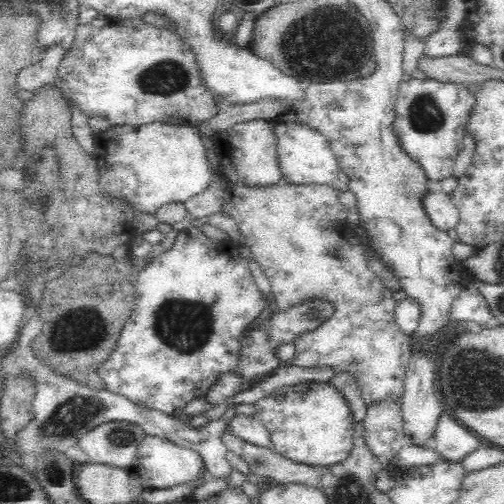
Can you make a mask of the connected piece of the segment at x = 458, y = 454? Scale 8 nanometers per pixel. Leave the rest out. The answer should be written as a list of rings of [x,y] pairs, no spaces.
[[[445,411],[438,421],[431,445],[442,460],[463,462],[475,452],[480,441]]]

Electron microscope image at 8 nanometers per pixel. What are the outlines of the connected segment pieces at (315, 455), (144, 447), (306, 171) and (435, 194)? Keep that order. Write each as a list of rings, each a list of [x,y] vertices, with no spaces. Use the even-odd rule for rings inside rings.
[[[302,380],[298,384],[282,386],[275,392],[270,392],[268,396],[260,398],[253,405],[252,416],[264,424],[270,432],[277,454],[288,458],[288,460],[316,468],[347,461],[353,447],[355,416],[350,401],[333,383],[333,380]]]
[[[146,435],[139,444],[135,474],[144,488],[170,488],[176,484],[192,481],[200,472],[203,458],[191,448],[184,448],[165,436]]]
[[[278,120],[274,130],[278,137],[277,161],[282,181],[296,185],[322,185],[338,192],[349,190],[350,180],[322,133],[308,125],[290,121],[280,123]]]
[[[437,187],[431,190],[430,196],[426,196],[426,211],[438,230],[451,234],[456,232],[460,212],[444,191]]]

